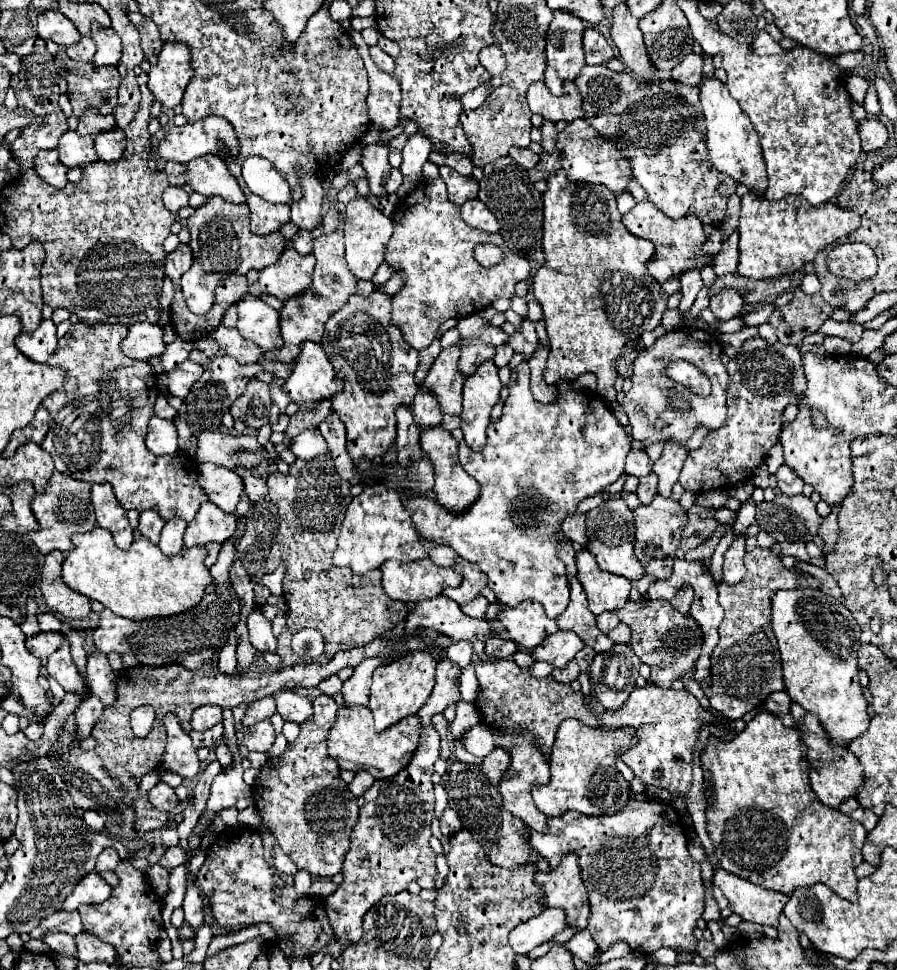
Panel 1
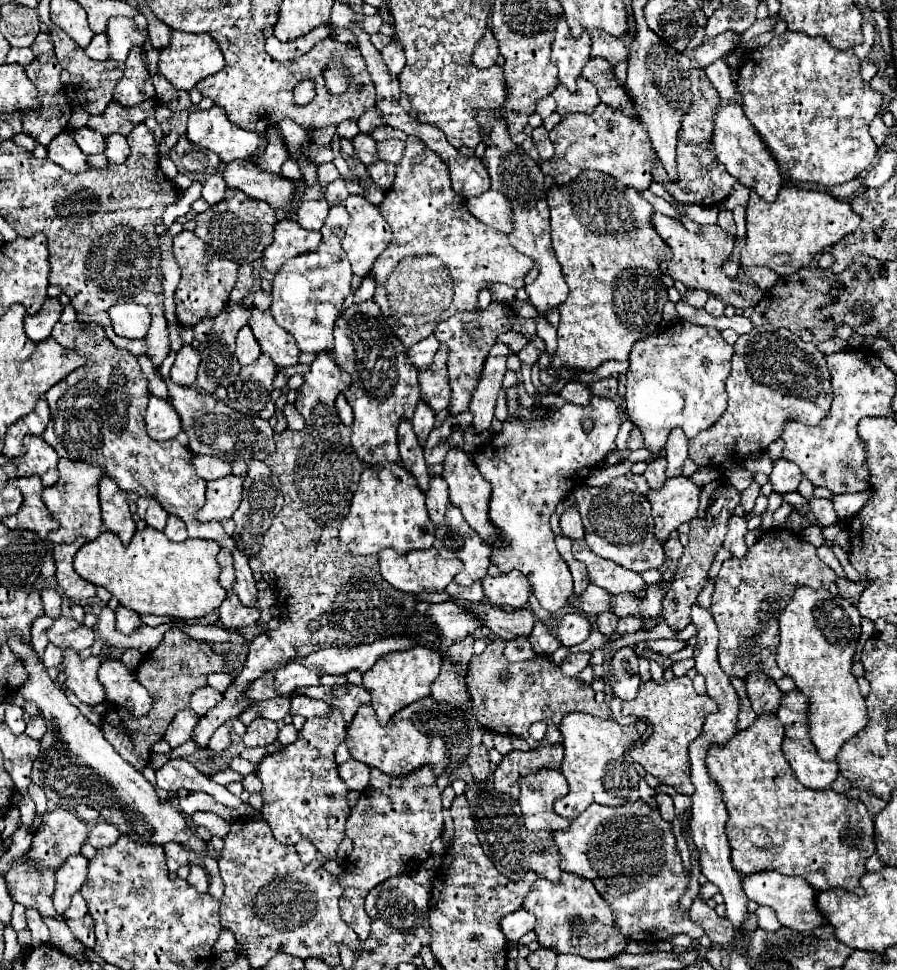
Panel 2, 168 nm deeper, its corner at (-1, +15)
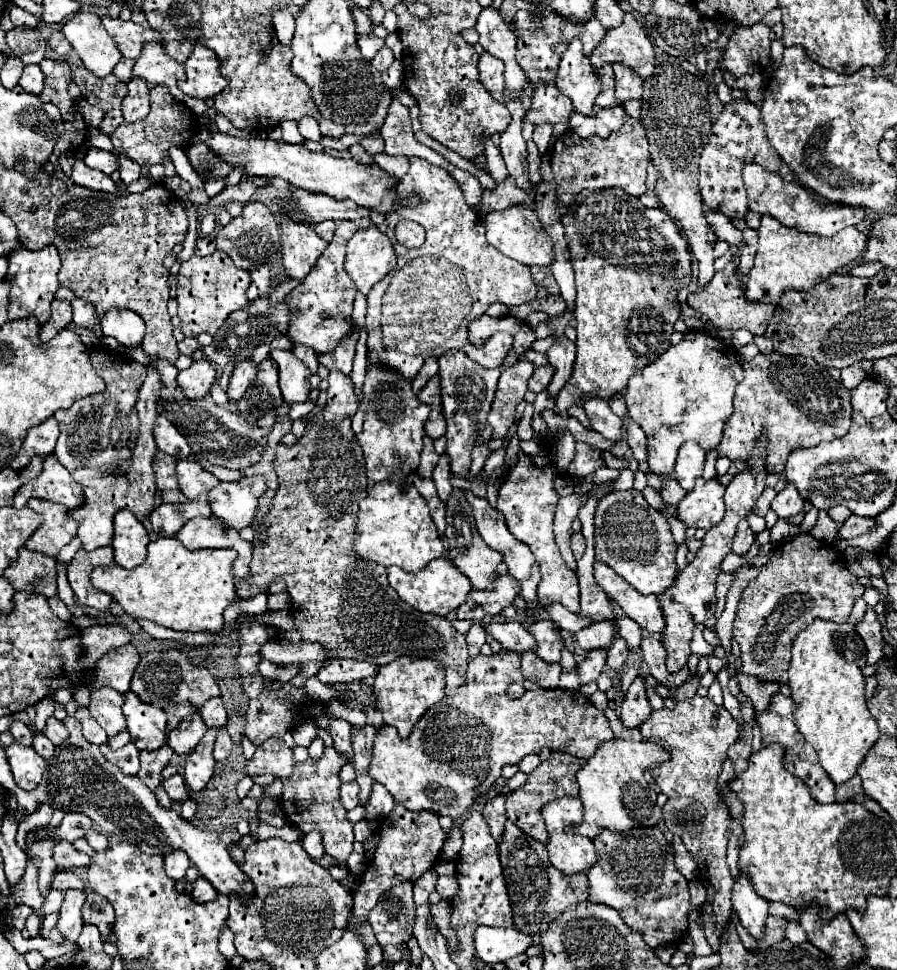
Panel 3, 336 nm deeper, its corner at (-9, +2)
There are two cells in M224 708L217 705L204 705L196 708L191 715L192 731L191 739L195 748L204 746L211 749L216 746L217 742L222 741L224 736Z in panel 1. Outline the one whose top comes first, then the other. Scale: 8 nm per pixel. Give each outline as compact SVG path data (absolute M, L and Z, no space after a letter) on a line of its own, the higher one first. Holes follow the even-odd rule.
M204 705L196 708L191 715L192 731L204 731L223 721L224 708L217 705Z
M224 721L219 722L213 728L204 731L191 731L191 739L195 748L203 748L204 746L211 749L216 746L217 742L222 741L224 736Z

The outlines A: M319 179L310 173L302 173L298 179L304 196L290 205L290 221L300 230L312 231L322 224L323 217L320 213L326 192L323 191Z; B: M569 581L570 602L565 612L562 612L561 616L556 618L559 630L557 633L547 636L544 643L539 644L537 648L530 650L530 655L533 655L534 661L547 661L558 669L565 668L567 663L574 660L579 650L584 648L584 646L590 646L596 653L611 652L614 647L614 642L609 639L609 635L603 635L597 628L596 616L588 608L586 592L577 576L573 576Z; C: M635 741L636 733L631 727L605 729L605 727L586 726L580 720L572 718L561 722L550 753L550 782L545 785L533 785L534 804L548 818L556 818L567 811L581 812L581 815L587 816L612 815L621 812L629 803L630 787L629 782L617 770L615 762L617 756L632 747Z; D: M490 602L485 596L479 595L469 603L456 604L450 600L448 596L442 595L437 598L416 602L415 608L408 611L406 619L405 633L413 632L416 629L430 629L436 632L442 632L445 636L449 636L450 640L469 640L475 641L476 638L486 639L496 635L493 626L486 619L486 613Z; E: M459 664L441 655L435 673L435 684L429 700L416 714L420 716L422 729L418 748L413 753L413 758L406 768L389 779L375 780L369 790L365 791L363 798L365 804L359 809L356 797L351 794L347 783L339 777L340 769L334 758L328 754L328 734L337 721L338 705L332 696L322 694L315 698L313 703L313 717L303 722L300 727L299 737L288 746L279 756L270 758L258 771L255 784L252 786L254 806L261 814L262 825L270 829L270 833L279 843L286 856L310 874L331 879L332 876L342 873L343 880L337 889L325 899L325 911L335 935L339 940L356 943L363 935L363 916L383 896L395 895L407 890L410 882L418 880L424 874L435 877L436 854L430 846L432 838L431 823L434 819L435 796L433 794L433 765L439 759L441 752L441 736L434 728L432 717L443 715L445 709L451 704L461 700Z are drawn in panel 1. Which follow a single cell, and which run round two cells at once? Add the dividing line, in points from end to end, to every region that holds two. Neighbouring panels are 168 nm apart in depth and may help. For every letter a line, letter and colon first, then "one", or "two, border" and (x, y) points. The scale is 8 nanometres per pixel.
A: one
B: two, border (559, 630), (571, 630), (585, 645)
C: one
D: two, border (460, 605), (460, 609), (467, 615), (485, 618)
E: two, border (359, 809), (356, 822), (349, 835), (349, 844), (342, 862), (341, 872)

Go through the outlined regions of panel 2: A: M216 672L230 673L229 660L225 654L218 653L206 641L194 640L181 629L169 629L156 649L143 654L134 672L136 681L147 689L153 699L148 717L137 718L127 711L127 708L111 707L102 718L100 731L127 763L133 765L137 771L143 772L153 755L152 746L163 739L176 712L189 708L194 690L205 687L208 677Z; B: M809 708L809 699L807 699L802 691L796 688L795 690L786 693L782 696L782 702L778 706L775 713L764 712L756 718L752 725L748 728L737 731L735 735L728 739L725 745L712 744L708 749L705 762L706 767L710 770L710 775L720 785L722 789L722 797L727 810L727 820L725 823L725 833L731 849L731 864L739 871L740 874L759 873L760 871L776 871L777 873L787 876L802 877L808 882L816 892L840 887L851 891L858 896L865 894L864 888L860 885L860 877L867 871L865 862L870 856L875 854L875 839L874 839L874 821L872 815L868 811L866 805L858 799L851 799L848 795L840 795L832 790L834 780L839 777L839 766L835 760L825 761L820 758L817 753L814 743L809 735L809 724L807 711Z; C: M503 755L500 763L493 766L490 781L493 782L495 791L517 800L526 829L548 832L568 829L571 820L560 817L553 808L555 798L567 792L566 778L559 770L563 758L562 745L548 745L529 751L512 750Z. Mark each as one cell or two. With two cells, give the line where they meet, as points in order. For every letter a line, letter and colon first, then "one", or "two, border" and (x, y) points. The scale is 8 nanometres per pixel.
A: one
B: two, border (775, 712), (784, 730), (781, 745), (783, 757), (793, 774), (809, 788), (830, 788)
C: two, border (558, 769), (542, 767), (533, 772), (523, 774), (518, 779), (517, 799)

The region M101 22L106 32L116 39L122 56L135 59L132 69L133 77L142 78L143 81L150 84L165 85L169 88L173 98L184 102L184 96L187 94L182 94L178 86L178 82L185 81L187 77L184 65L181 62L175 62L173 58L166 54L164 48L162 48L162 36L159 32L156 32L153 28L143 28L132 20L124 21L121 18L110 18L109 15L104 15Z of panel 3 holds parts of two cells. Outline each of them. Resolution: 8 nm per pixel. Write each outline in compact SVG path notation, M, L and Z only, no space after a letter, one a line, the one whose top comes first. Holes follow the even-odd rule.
M104 15L101 22L106 32L116 39L124 58L138 59L145 45L149 43L162 45L162 36L159 32L153 28L143 28L132 20L124 21L121 18L110 18L109 15Z
M161 44L145 45L140 57L135 59L132 76L150 84L167 86L172 97L182 102L187 95L182 94L178 86L178 82L185 81L187 77L183 63L170 58Z

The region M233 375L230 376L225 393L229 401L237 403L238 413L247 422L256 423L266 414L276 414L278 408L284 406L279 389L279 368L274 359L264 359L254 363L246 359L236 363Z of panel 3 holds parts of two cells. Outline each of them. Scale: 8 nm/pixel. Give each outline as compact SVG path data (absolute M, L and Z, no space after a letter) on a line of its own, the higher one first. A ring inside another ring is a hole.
M267 358L257 363L256 370L254 382L237 403L239 415L251 423L266 414L276 414L276 410L284 406L279 389L278 363Z
M249 359L236 363L236 368L233 375L230 376L228 388L225 391L229 401L238 403L241 400L247 388L254 382L255 374L257 374L256 365L257 363L249 361Z

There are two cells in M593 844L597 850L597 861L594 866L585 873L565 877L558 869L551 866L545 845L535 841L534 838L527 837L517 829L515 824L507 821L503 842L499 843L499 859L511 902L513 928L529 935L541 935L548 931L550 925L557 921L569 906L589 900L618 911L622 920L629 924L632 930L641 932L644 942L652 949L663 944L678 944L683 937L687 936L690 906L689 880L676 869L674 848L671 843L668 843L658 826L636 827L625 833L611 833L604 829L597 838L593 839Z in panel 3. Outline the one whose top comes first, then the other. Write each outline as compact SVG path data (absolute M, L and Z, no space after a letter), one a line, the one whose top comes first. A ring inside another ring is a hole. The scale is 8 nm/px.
M507 821L503 842L499 843L499 859L511 902L513 928L524 933L547 932L569 906L588 900L586 873L565 877L551 866L546 846L527 837L515 824Z
M658 826L636 827L625 833L602 830L593 839L597 861L586 873L589 902L618 911L632 930L641 932L652 949L679 943L687 936L690 906L689 880L675 865L674 848Z

